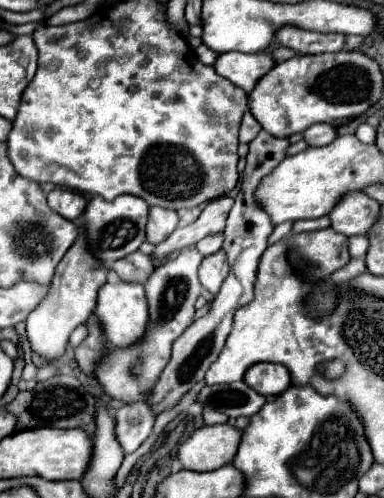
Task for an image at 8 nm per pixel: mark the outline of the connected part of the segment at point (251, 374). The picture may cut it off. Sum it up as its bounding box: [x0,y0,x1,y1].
[245,363,291,395]

